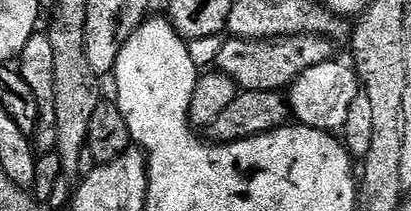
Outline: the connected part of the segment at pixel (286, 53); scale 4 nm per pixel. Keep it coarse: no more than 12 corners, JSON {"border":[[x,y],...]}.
{"border":[[316,33],[223,40],[214,65],[239,90],[285,90],[331,60]]}

